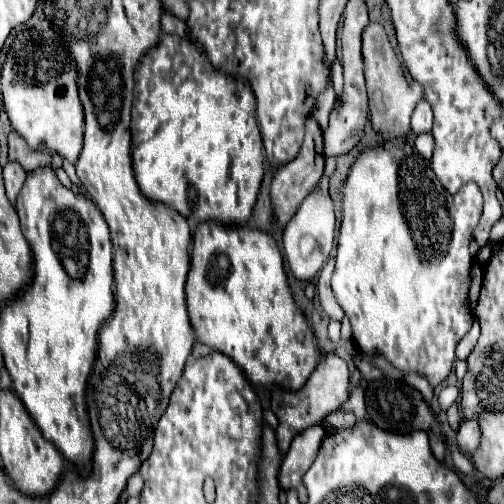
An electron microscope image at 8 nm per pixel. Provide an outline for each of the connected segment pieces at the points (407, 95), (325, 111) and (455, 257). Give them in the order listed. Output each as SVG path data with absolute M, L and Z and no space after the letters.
M369 22L363 30L363 60L365 60L365 78L367 78L367 94L371 108L371 124L373 130L383 136L383 140L399 138L409 132L409 120L415 104L423 98L423 90L419 84L411 84L403 72L403 66L387 38L385 30L379 22Z
M332 74L328 82L327 88L320 94L317 105L312 111L312 116L319 123L322 129L328 126L329 114L335 102L335 92L333 88Z
M399 146L395 150L367 148L355 160L343 184L343 222L331 286L351 320L353 342L363 354L381 354L399 370L425 376L431 388L437 388L449 376L455 348L473 322L467 304L467 280L471 280L473 264L469 240L481 210L483 196L475 182L467 182L455 196L447 194L433 170L415 154L413 146Z

